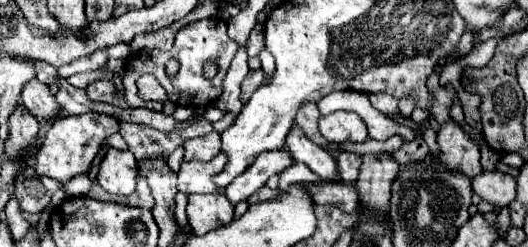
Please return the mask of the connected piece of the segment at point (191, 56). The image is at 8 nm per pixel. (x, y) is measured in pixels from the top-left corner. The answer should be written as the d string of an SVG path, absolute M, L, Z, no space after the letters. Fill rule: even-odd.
M210 17L210 19L202 19L202 21L196 21L196 23L190 23L182 29L186 35L178 35L176 41L174 41L174 47L170 51L170 57L168 59L176 59L180 63L180 69L174 77L168 77L166 73L166 59L160 59L154 57L154 53L148 57L148 53L134 53L128 61L126 61L126 69L122 73L122 85L126 89L124 97L122 99L116 99L114 97L114 83L112 79L100 79L100 81L92 81L88 87L86 87L86 95L92 99L92 101L104 101L104 103L110 103L110 105L116 105L116 107L148 107L152 111L162 111L162 103L158 101L144 101L140 95L138 95L138 87L136 87L136 81L140 75L144 73L150 73L158 79L158 83L166 89L166 95L168 99L174 103L174 105L188 105L188 107L204 107L204 105L210 105L214 103L220 95L222 95L222 81L226 77L226 71L228 71L228 65L230 61L234 59L236 55L236 49L238 45L234 41L230 41L230 37L226 35L226 21L224 19L218 19L218 17ZM206 61L212 61L220 67L220 73L216 73L214 79L206 79L204 77L204 65Z

